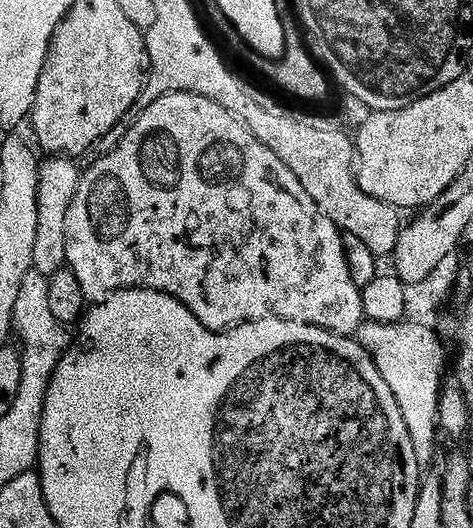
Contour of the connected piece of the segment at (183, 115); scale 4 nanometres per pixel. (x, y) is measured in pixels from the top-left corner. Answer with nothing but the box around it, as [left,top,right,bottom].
[67,94,365,338]

